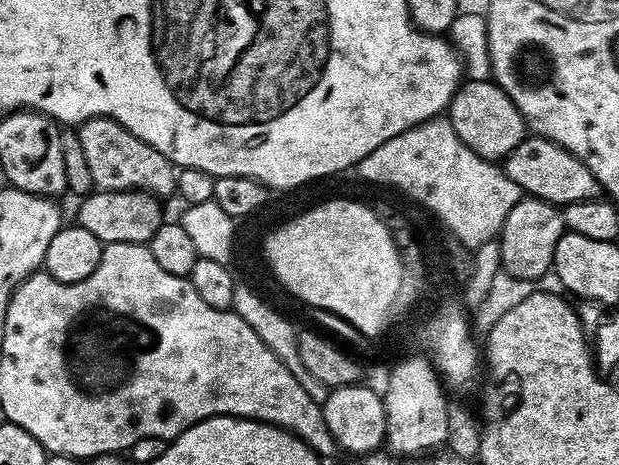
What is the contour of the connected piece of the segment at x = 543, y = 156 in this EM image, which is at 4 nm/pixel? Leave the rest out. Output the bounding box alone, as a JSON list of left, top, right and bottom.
[502,137,602,208]

